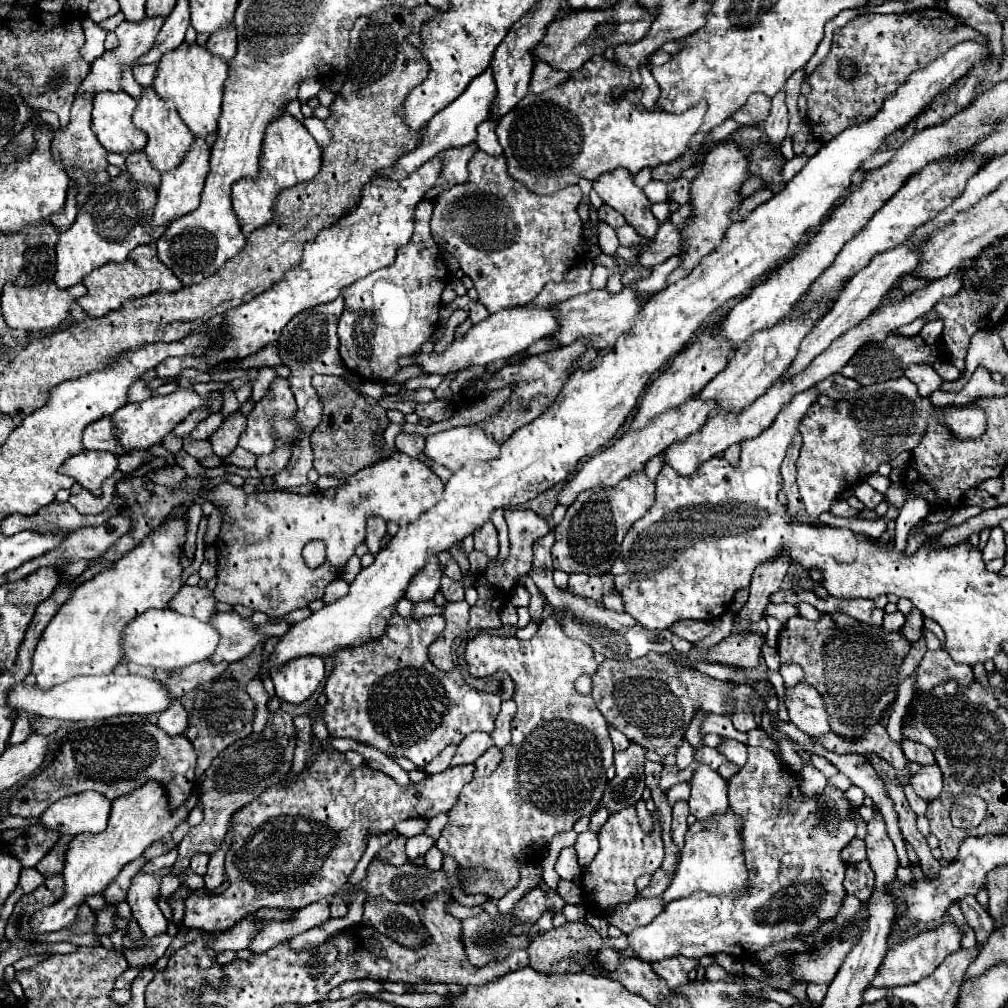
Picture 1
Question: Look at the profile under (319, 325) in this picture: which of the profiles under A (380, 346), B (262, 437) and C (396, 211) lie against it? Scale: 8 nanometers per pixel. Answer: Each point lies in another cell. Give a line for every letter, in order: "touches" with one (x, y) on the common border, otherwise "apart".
A: touches (338, 337)
B: touches (293, 395)
C: touches (302, 311)

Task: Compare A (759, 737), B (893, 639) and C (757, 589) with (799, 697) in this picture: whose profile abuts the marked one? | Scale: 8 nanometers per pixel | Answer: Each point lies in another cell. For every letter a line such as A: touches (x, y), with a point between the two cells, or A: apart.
A: apart
B: touches (823, 699)
C: apart

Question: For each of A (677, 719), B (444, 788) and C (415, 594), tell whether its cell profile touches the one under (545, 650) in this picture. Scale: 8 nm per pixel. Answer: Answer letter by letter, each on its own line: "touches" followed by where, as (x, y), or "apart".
A: touches (599, 710)
B: touches (459, 795)
C: apart

